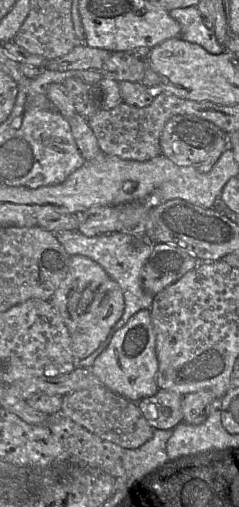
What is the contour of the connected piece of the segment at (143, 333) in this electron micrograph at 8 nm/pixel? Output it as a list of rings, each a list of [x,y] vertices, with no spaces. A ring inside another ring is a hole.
[[[141,310],[112,337],[108,347],[95,359],[91,371],[108,390],[130,400],[139,400],[155,395],[157,385],[158,359],[156,336],[150,310]]]

